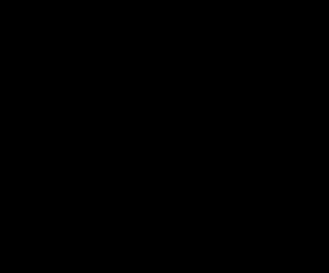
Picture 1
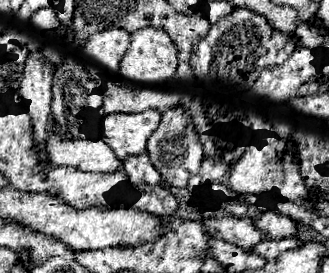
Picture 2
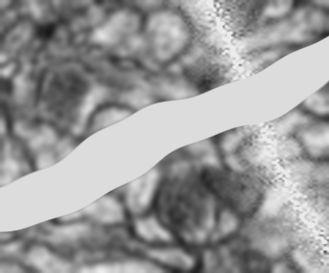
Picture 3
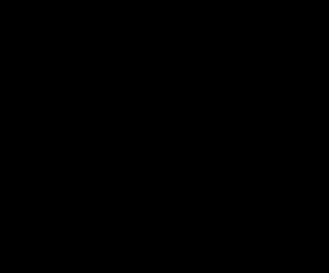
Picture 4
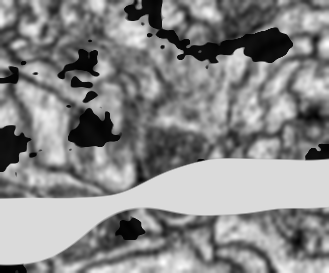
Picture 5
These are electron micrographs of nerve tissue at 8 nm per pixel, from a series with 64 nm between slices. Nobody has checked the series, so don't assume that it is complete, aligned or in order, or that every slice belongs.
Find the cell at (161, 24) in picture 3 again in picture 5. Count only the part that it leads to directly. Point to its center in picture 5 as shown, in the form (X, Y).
(169, 16)

